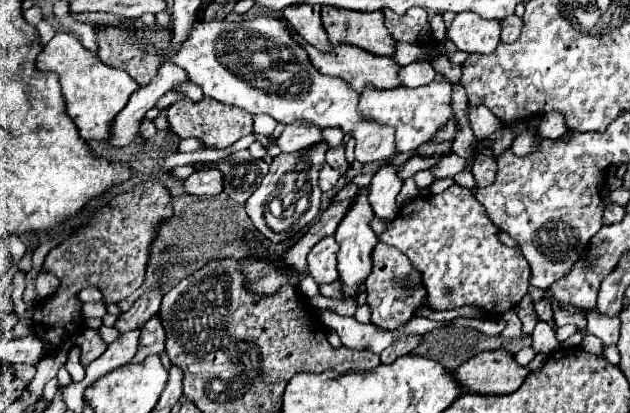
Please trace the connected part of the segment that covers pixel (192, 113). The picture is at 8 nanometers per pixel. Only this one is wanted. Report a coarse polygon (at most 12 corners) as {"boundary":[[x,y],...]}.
{"boundary":[[208,96],[168,108],[180,138],[226,148],[252,132],[252,114]]}

